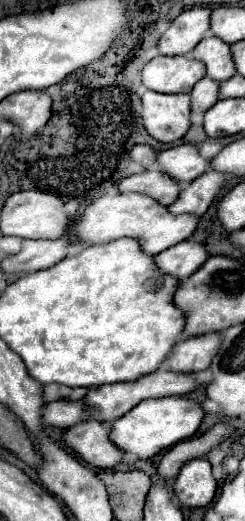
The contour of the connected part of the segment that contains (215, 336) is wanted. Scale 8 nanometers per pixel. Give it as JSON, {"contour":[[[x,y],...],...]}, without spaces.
{"contour":[[[208,332],[208,336],[192,336],[180,340],[170,358],[166,360],[168,370],[176,372],[200,372],[212,362],[212,356],[220,350],[220,332]]]}

